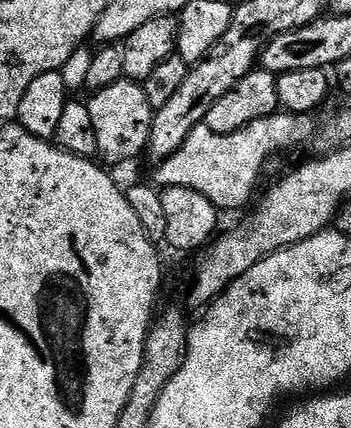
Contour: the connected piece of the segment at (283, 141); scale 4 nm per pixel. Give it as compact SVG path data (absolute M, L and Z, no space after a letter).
M282 110L266 116L233 134L213 134L206 123L199 124L185 138L185 146L168 160L162 161L155 172L154 183L160 189L188 188L209 198L220 210L239 208L251 200L259 179L263 176L263 163L274 152L283 152L294 144L307 144L315 136L315 124L310 115L297 116Z

